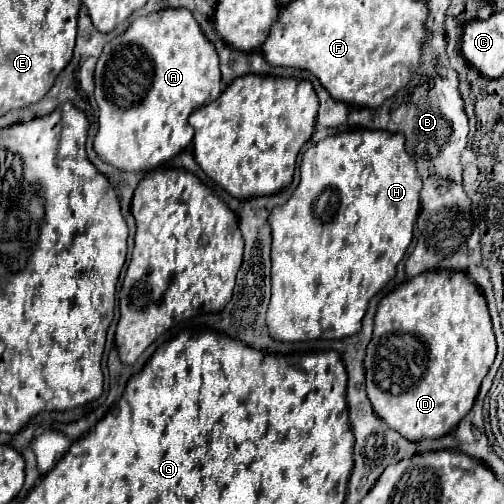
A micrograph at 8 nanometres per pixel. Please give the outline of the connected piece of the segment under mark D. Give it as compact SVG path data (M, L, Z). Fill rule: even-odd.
M436 269L420 273L390 291L376 309L374 335L368 343L366 391L378 417L396 429L408 441L436 439L450 433L472 409L480 383L494 363L496 339L488 305L480 287L456 269Z

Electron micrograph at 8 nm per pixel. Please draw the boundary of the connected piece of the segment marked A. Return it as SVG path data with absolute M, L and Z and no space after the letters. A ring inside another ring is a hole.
M162 9L132 21L122 35L114 37L104 47L96 65L94 83L96 103L100 107L100 127L94 139L94 151L102 161L120 171L152 171L184 151L194 139L194 129L186 121L188 115L216 101L222 93L216 47L206 39L188 9Z

